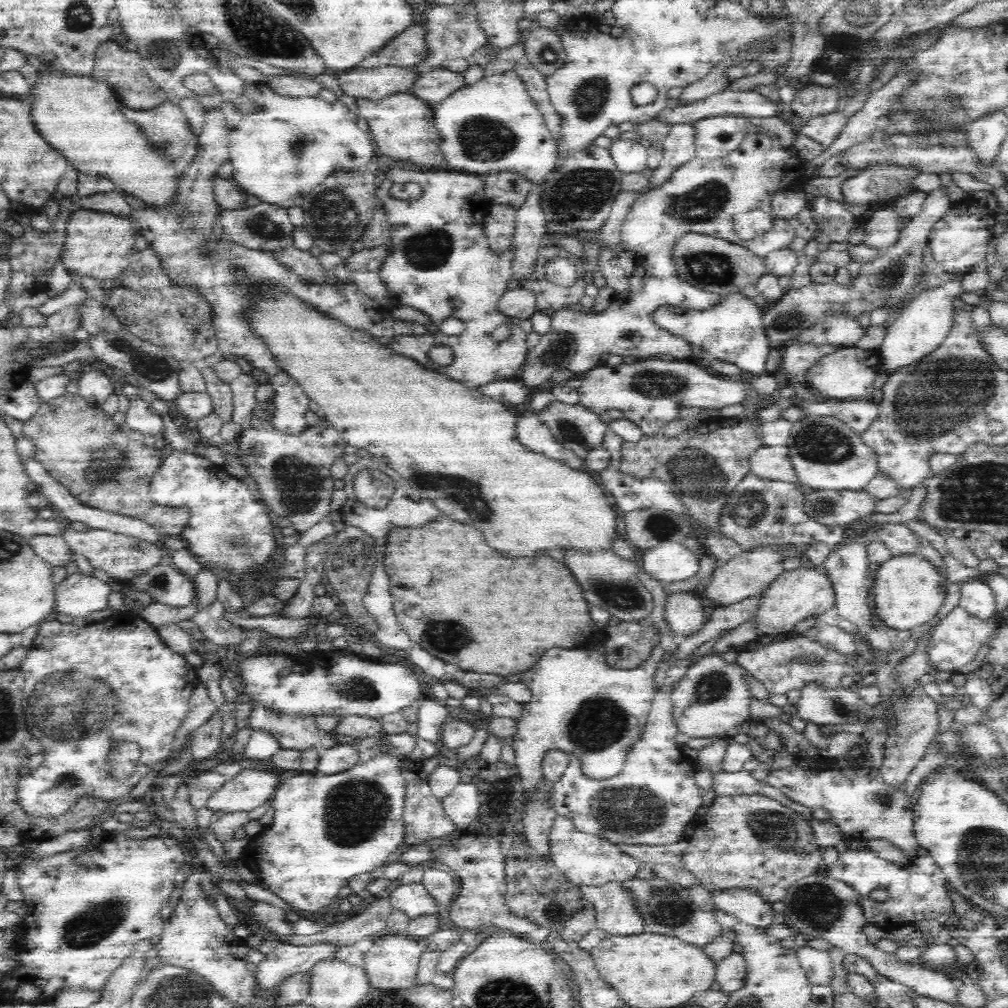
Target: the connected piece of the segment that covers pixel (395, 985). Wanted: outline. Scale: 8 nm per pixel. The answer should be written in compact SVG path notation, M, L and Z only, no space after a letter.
M400 934L378 936L376 944L364 954L364 966L366 966L370 988L378 992L398 992L398 990L414 988L422 954L424 954L424 948L420 940L414 940L410 936L400 936Z

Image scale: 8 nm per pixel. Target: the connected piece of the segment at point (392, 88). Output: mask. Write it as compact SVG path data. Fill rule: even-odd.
M382 66L382 68L356 68L336 74L336 82L342 92L356 100L380 100L388 94L410 94L412 84L420 74L404 68Z

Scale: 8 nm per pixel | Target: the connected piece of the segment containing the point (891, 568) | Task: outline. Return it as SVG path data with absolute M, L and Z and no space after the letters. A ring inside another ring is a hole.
M896 556L896 558L888 560L886 564L882 564L876 572L874 590L870 590L870 594L874 594L874 612L876 612L874 618L878 618L884 628L890 628L890 630L896 630L896 632L914 632L922 624L932 620L938 614L938 610L944 606L946 588L948 586L940 578L940 574L924 558L920 558L920 556Z

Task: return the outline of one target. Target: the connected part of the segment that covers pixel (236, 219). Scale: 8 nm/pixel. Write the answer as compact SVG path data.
M258 204L254 208L242 210L222 210L222 226L224 236L234 244L246 246L250 250L262 252L284 252L294 248L294 222L290 220L290 212L280 204Z

